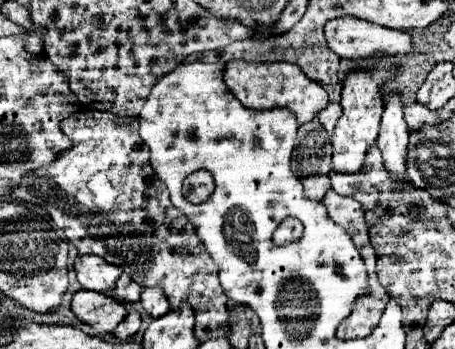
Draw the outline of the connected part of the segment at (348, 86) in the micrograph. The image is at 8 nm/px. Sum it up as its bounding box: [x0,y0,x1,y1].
[330,62,394,174]

